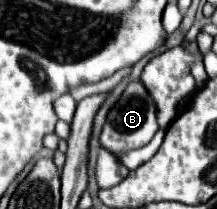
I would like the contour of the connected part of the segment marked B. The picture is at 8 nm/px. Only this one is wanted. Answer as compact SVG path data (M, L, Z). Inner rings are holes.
M130 82L126 90L122 92L120 100L108 112L106 124L100 134L100 144L112 154L118 154L118 150L132 150L132 148L146 146L158 130L160 128L158 128L158 118L156 118L156 104L152 96L146 92L142 82Z

